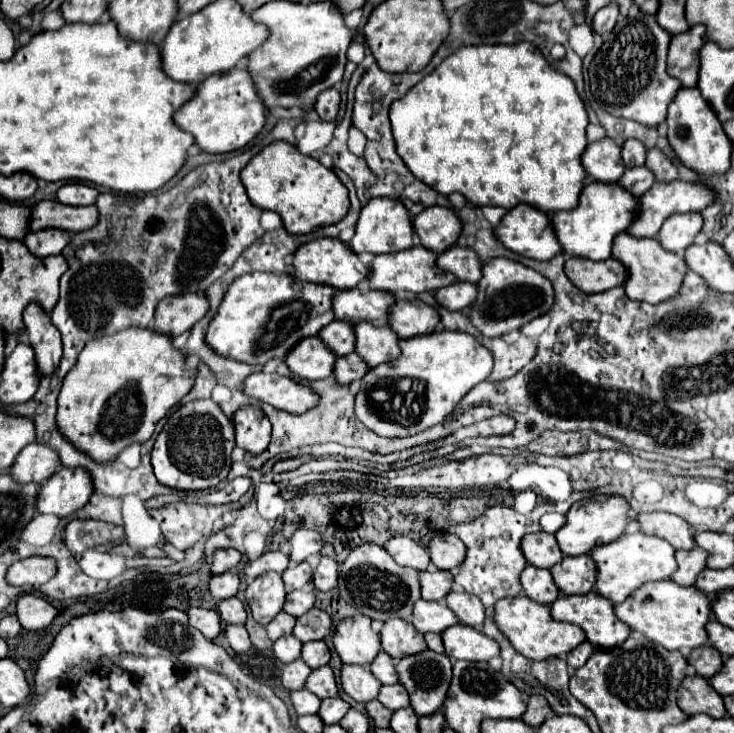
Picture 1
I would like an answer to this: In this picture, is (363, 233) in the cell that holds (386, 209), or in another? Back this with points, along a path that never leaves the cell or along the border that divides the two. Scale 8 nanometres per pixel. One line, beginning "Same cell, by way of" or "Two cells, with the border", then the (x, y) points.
Same cell, by way of (377, 209)

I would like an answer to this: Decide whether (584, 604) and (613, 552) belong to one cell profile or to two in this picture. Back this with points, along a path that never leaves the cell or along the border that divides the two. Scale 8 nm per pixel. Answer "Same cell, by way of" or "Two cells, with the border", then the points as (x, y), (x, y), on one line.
Two cells, with the border (595, 590), (598, 591), (598, 593), (600, 593), (602, 597), (606, 597), (607, 600), (610, 600), (612, 601), (612, 603), (615, 604)

